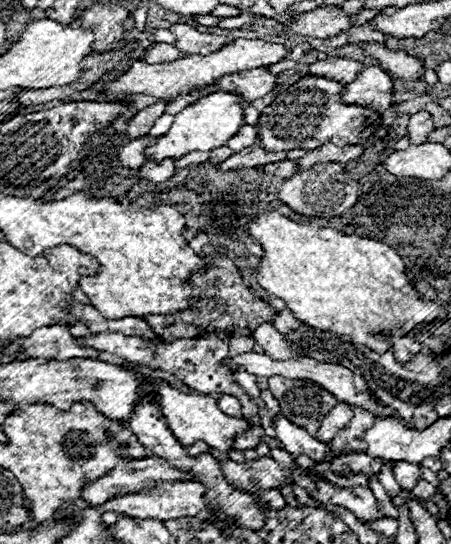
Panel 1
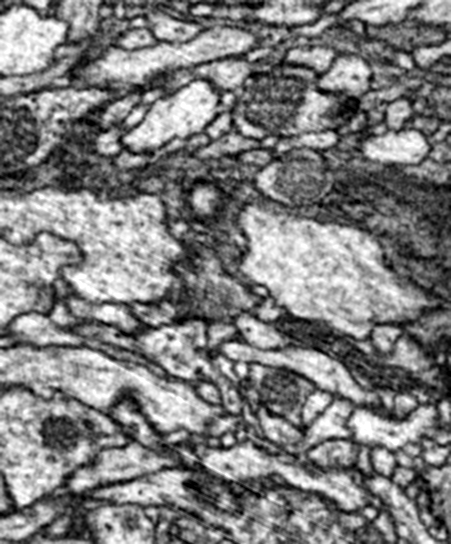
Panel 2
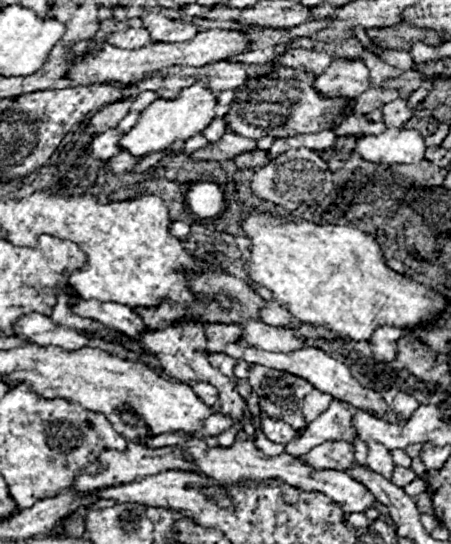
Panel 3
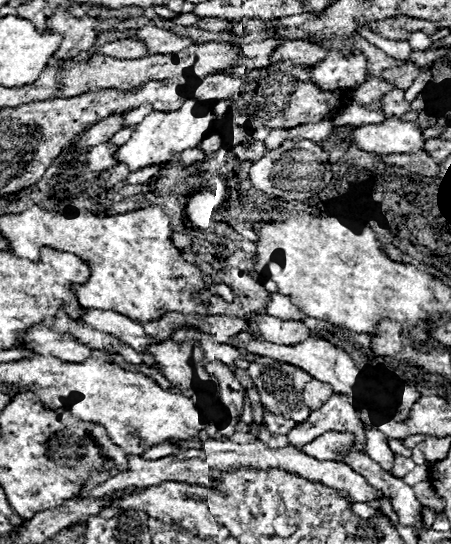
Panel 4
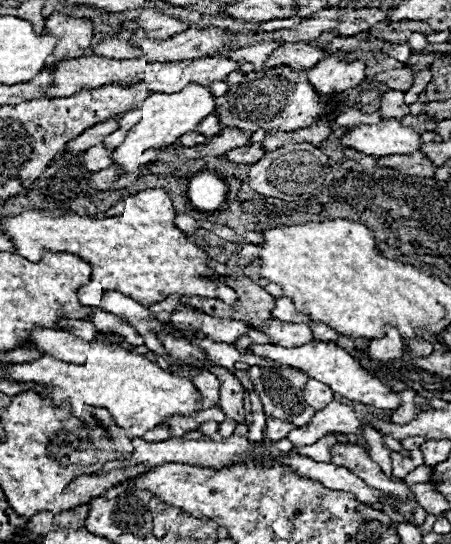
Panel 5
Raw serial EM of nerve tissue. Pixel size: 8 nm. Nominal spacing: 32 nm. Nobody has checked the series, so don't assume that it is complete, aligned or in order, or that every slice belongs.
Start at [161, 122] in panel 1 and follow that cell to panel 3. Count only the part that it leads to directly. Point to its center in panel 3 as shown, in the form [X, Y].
[126, 125]

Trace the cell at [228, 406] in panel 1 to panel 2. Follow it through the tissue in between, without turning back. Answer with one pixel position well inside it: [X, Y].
[208, 392]

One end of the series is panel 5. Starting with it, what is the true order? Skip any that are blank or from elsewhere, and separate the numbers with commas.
5, 4, 3, 2, 1

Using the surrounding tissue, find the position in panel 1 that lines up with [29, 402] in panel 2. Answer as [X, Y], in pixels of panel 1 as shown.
[50, 416]

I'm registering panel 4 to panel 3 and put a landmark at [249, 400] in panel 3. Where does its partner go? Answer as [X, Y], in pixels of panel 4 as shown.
[250, 390]

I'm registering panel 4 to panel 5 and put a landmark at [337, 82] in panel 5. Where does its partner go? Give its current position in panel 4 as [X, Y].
[337, 81]

